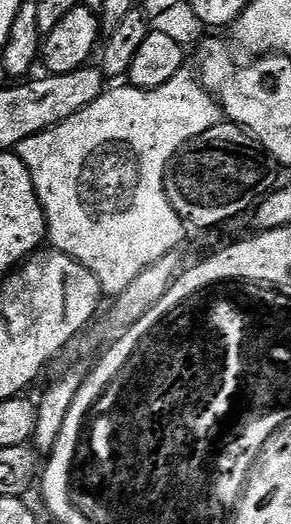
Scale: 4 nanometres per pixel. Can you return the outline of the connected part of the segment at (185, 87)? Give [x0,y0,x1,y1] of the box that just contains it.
[18,70,222,298]

